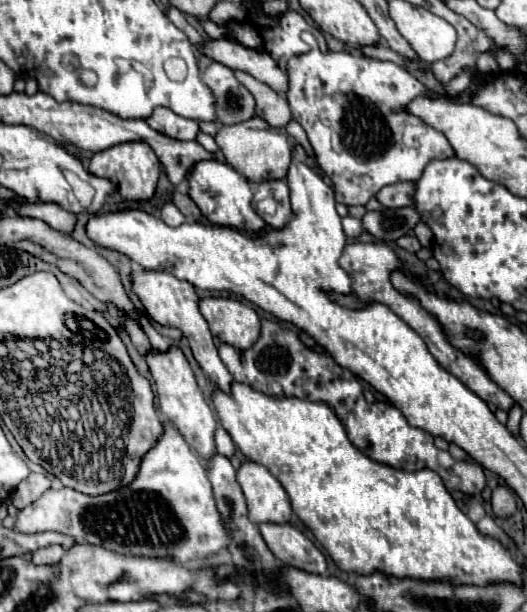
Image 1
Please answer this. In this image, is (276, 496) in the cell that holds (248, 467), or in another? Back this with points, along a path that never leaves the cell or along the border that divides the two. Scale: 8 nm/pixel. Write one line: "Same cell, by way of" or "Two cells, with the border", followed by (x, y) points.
Same cell, by way of (274, 485)

